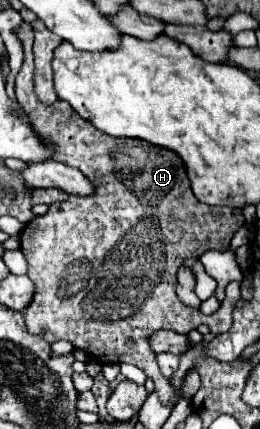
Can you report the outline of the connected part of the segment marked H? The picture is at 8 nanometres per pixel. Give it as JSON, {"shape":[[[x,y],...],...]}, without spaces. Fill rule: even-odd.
{"shape":[[[24,23],[16,29],[16,33],[24,43],[24,63],[16,77],[18,103],[26,111],[26,117],[30,117],[34,133],[38,133],[38,137],[42,137],[42,141],[50,145],[50,149],[54,149],[54,159],[80,169],[94,185],[94,195],[90,197],[68,195],[66,201],[56,201],[54,205],[50,205],[50,211],[46,215],[34,217],[30,223],[26,223],[24,231],[20,233],[20,251],[28,261],[26,275],[36,285],[36,293],[30,305],[22,311],[26,329],[34,335],[44,337],[48,343],[60,339],[70,341],[76,349],[88,351],[90,355],[104,363],[132,363],[140,367],[146,373],[146,377],[150,377],[156,383],[156,393],[162,397],[162,401],[172,403],[174,391],[170,389],[170,381],[160,373],[156,365],[156,355],[148,345],[148,335],[158,329],[190,333],[200,323],[208,325],[210,333],[214,335],[230,329],[232,311],[240,299],[240,283],[230,281],[220,309],[214,315],[204,317],[200,315],[198,309],[186,307],[178,299],[176,273],[186,257],[200,257],[200,253],[206,251],[206,243],[204,239],[198,243],[198,235],[234,235],[244,225],[242,209],[200,203],[192,193],[186,165],[174,151],[152,145],[142,139],[110,137],[96,129],[94,125],[90,125],[90,121],[80,117],[66,101],[58,99],[54,105],[42,105],[34,95],[32,85],[34,71],[32,25]]]}

